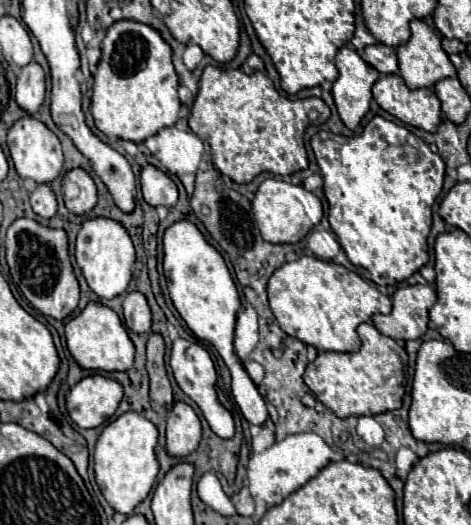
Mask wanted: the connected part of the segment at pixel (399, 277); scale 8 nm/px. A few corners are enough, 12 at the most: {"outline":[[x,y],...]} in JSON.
{"outline":[[374,116],[310,140],[362,278],[428,262],[444,162]]}

